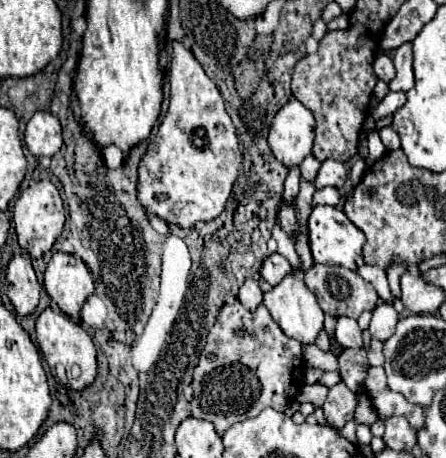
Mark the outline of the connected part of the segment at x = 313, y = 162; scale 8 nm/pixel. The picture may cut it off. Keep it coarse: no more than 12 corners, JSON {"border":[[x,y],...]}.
{"border":[[315,157],[301,163],[301,177],[313,183],[321,163]]}

